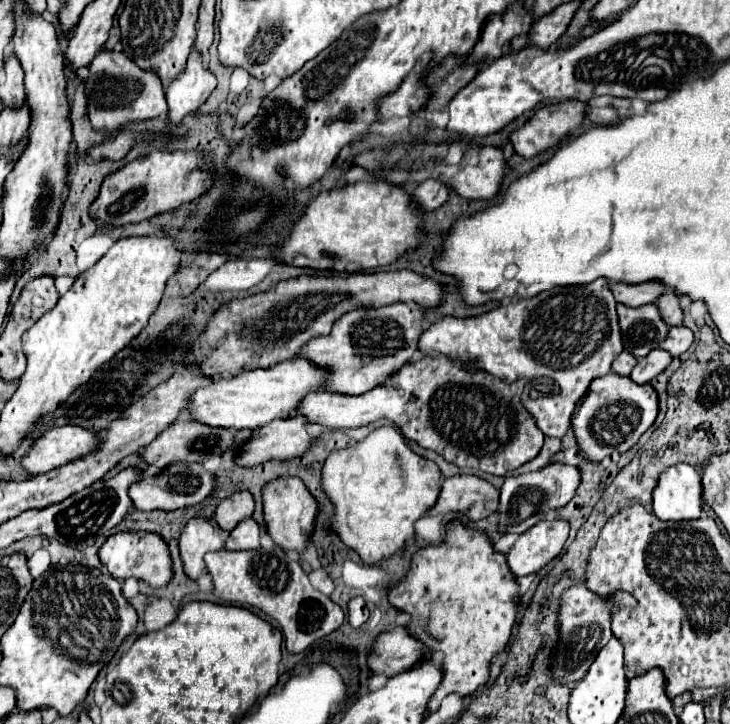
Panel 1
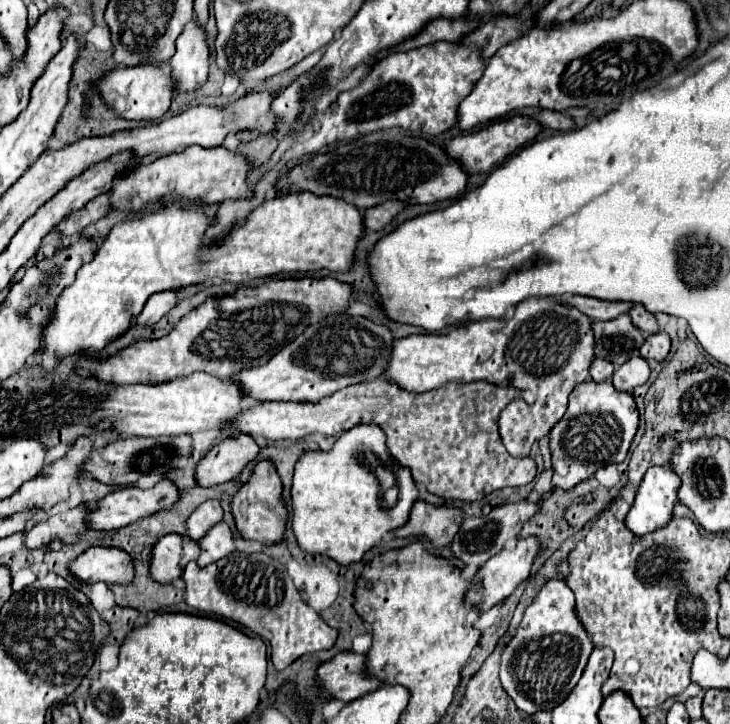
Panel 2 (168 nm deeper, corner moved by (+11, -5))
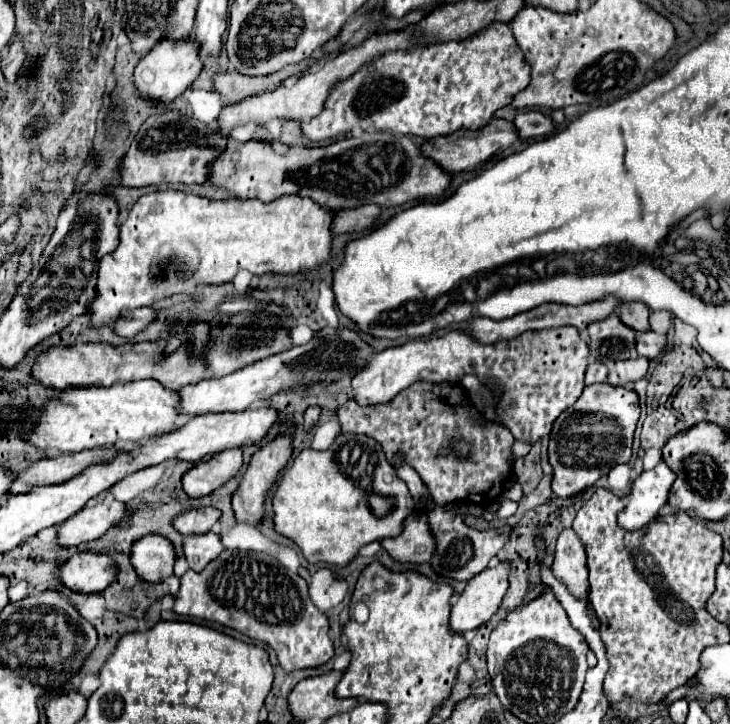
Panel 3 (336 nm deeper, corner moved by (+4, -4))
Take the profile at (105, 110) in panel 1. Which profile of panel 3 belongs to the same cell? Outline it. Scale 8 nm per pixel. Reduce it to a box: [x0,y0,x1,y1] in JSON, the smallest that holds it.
[135,37,201,103]

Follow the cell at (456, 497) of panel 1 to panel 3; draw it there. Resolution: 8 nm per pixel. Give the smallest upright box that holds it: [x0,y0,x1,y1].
[381,513,435,565]

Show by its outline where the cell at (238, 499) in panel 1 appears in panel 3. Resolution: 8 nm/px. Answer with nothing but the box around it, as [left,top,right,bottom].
[173,507,221,535]

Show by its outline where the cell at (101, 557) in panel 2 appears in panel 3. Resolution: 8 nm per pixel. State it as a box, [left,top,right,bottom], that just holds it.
[57,553,115,593]

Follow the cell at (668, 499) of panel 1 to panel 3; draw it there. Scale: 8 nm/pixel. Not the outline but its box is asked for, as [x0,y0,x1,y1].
[619,463,675,531]

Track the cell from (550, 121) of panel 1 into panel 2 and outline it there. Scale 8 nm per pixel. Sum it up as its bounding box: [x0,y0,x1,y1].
[446,116,542,172]

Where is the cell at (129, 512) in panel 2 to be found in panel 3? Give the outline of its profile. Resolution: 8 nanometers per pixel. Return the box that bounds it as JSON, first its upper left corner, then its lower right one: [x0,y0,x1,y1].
[57,493,125,547]

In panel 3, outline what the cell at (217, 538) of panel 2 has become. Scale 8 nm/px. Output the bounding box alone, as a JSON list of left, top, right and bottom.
[183,533,223,571]

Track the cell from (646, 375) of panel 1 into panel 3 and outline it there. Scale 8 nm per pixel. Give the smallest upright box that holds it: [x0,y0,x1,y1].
[607,357,649,385]

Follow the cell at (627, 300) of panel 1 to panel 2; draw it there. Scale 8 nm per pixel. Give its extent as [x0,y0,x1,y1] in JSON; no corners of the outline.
[564,296,632,320]

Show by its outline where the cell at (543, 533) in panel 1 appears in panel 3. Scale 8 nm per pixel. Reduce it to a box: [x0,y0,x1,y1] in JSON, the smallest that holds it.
[449,563,509,633]

